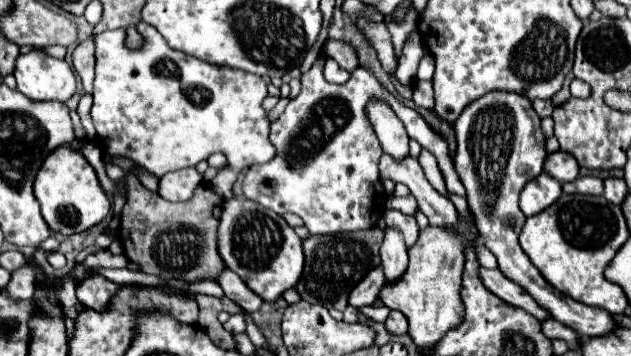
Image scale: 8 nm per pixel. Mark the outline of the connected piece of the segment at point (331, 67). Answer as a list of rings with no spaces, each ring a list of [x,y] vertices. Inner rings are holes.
[[[327,62],[323,72],[325,72],[325,78],[327,78],[329,82],[333,82],[333,84],[343,84],[343,82],[345,82],[345,80],[351,76],[347,70],[339,68],[339,64],[333,64],[333,62],[331,62],[331,64]]]

